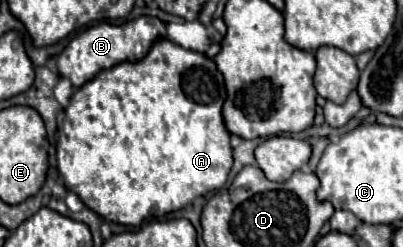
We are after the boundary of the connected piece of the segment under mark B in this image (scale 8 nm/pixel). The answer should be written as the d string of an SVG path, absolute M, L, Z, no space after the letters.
M137 17L123 25L97 23L83 29L71 39L71 43L57 57L57 67L61 77L69 79L73 87L81 87L87 81L95 79L97 73L101 73L103 69L109 69L123 61L141 59L153 45L153 41L157 41L157 37L165 37L165 23L161 23L157 17Z

